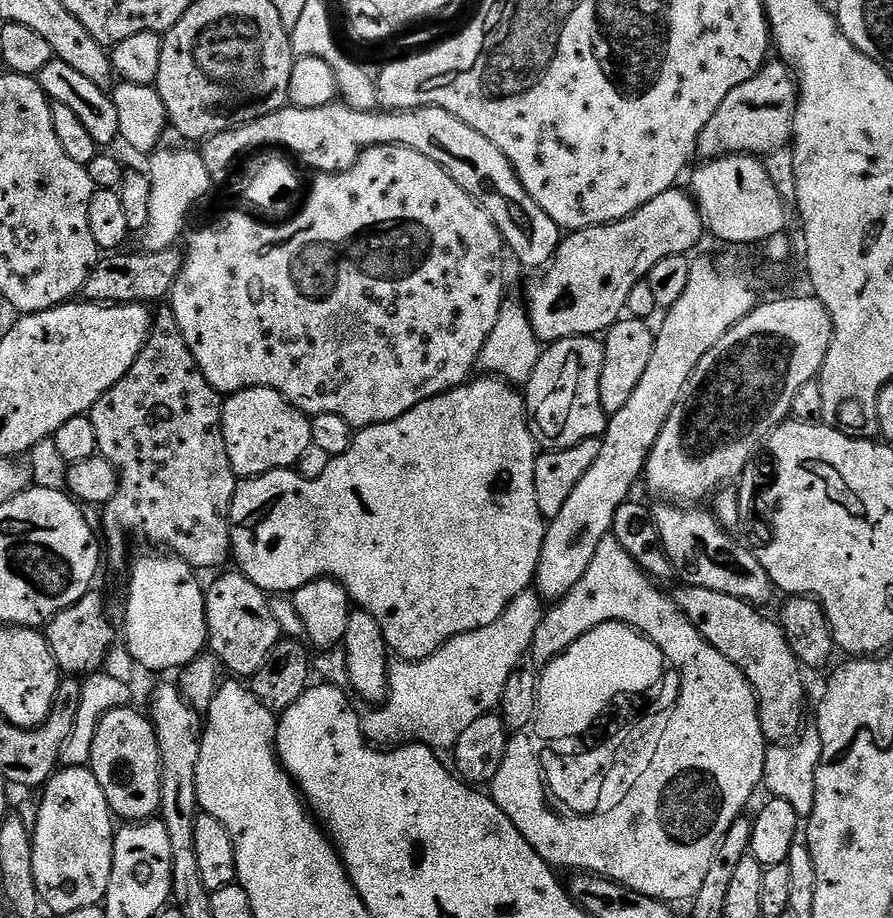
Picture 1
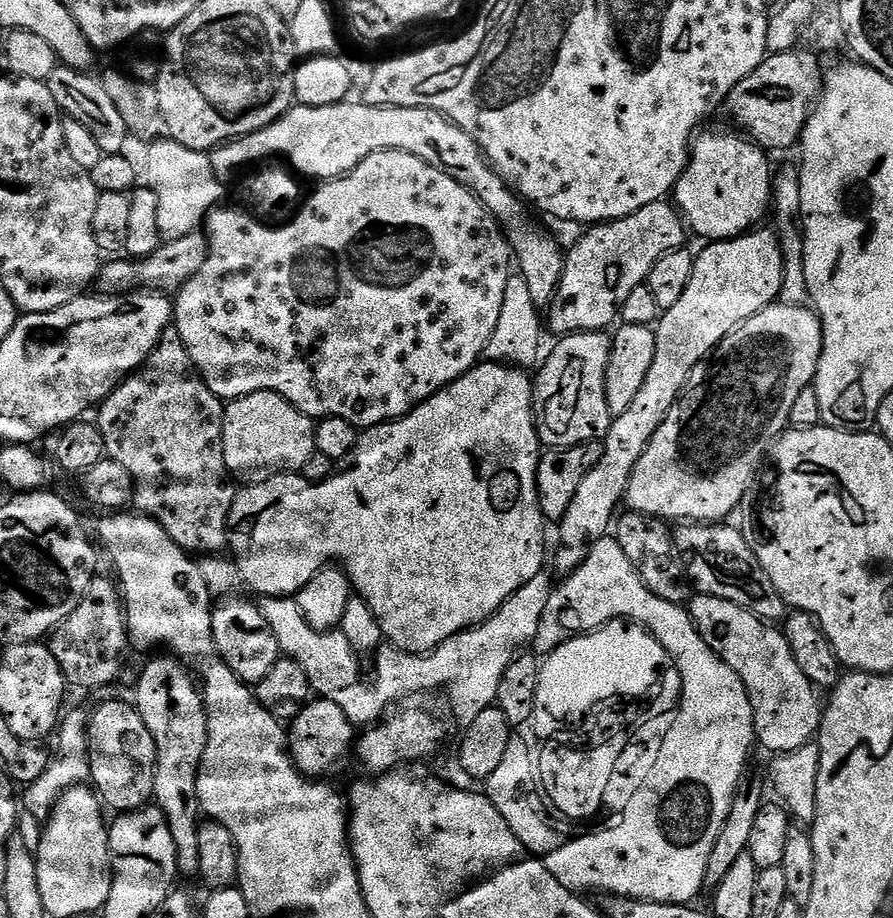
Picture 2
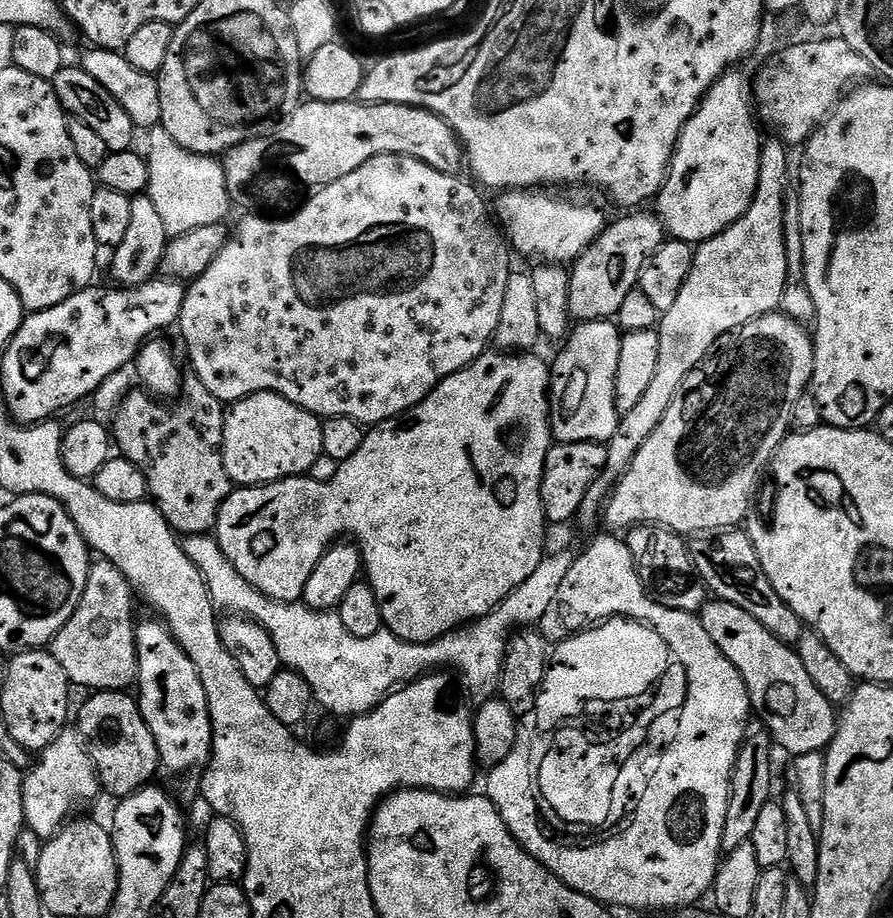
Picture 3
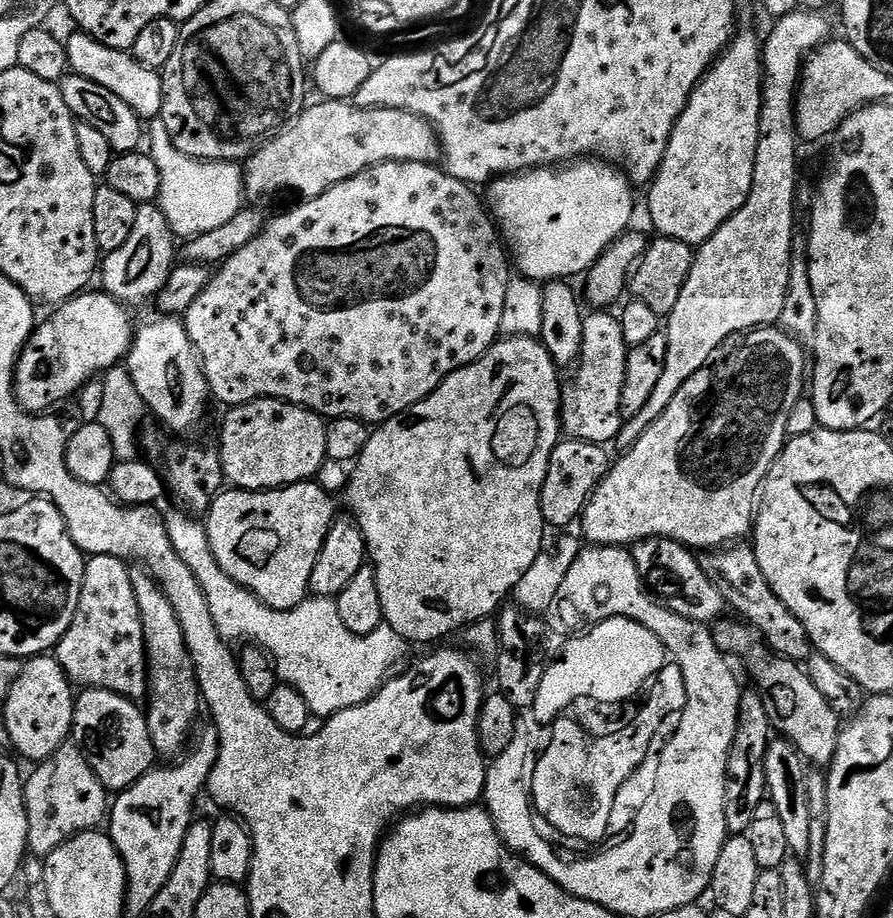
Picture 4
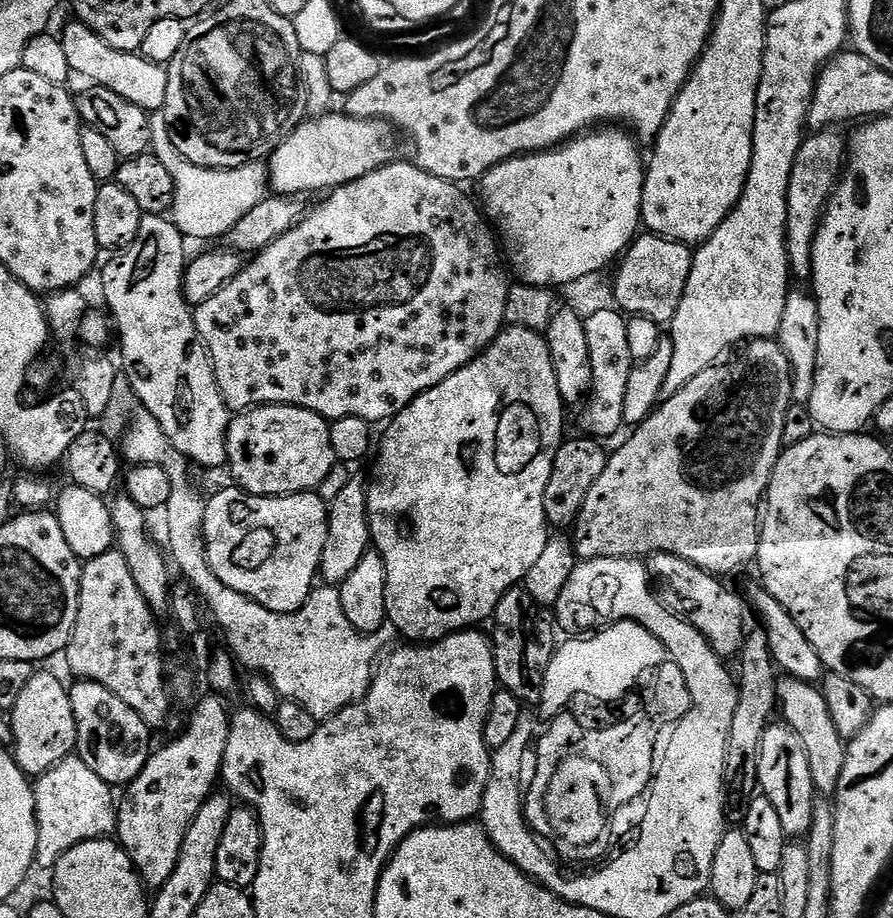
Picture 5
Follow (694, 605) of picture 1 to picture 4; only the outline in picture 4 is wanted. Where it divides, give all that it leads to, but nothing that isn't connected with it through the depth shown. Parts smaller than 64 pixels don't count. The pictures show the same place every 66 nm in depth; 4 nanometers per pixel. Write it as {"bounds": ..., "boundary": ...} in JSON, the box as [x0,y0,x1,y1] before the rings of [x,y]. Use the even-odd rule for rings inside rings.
{"bounds":[712,619,842,765],"boundary":[[[721,619],[712,628],[714,642],[729,657],[737,656],[744,660],[753,682],[757,684],[753,685],[759,689],[760,697],[764,699],[766,714],[773,729],[783,739],[789,740],[809,765],[831,764],[842,731],[842,722],[834,714],[834,710],[830,710],[826,698],[818,694],[818,689],[814,687],[814,682],[810,682],[807,671],[797,661],[785,660],[784,657],[776,655],[765,645],[760,633],[751,624],[739,619],[728,619]]]}

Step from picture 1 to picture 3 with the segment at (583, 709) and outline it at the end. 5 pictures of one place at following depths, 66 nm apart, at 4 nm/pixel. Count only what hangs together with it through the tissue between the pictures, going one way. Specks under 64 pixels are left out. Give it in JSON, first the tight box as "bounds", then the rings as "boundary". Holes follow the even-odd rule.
{"bounds":[533,617,672,728],"boundary":[[[616,617],[604,621],[603,624],[595,625],[585,632],[569,637],[553,649],[539,693],[536,695],[533,719],[544,728],[552,728],[563,722],[563,718],[569,713],[576,712],[583,700],[634,695],[651,683],[657,683],[660,672],[665,671],[670,663],[672,659],[669,647],[666,646],[666,642],[662,642],[662,638],[659,638],[656,631],[628,617]]]}

